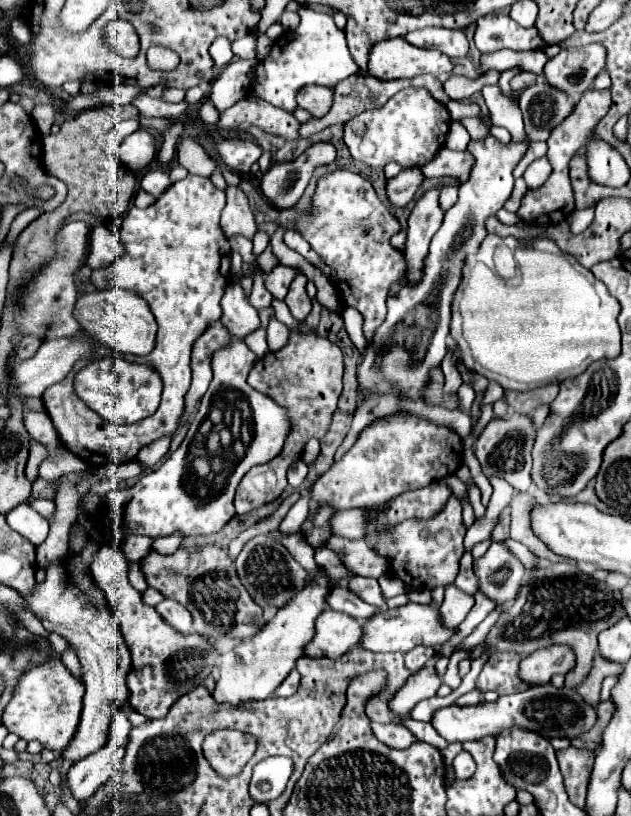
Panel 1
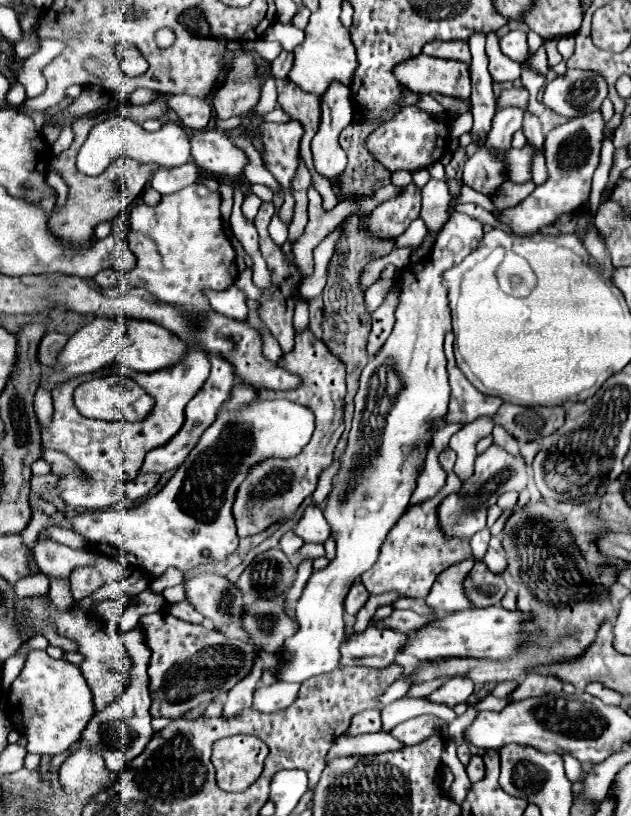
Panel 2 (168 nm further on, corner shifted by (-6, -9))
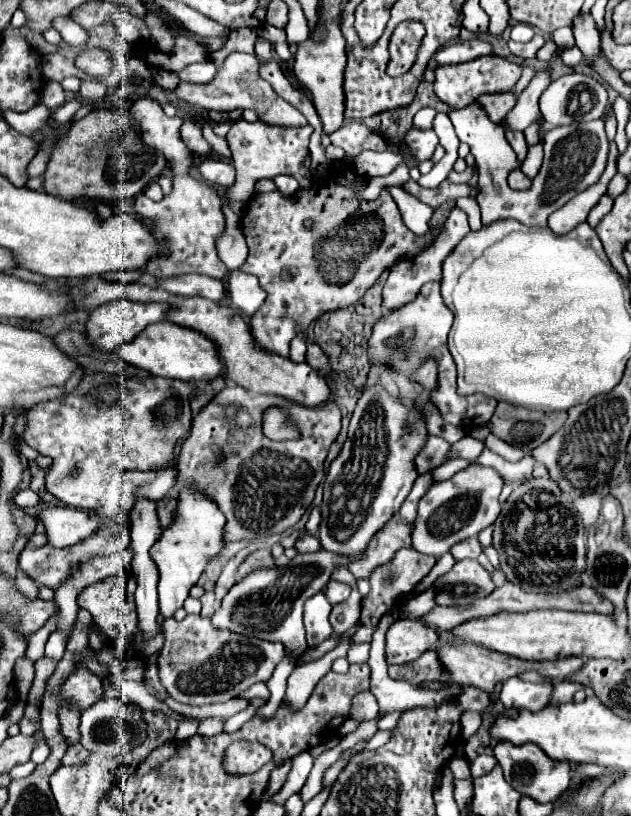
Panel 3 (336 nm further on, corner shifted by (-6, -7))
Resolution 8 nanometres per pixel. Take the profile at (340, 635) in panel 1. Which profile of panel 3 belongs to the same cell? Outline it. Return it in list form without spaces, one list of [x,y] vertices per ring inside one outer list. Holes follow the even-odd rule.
[[[398,619],[386,633],[386,661],[388,665],[402,665],[418,659],[434,641],[438,633],[418,619]]]

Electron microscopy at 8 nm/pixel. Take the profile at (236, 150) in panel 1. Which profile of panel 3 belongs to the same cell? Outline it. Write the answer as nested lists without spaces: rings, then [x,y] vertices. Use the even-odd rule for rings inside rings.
[[[184,121],[180,135],[182,135],[184,143],[188,145],[188,149],[190,149],[192,153],[196,153],[196,155],[200,155],[200,157],[206,157],[206,159],[214,155],[214,149],[212,149],[212,145],[204,139],[202,127],[200,127],[198,123],[194,123],[194,121]]]

